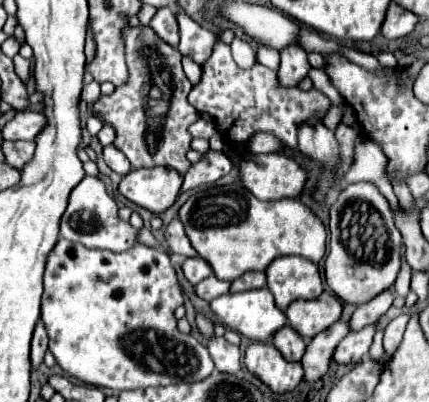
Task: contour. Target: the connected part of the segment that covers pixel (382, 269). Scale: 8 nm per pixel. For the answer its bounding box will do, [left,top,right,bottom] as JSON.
[326,183,402,303]

